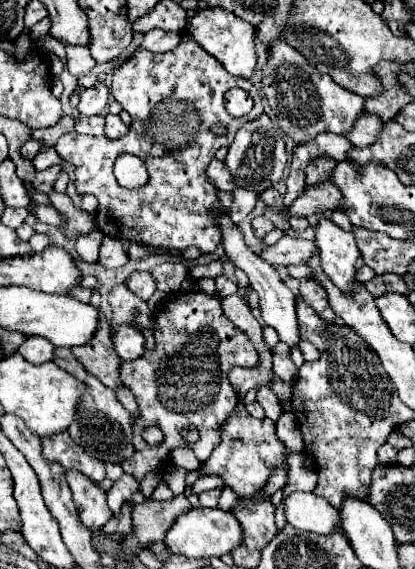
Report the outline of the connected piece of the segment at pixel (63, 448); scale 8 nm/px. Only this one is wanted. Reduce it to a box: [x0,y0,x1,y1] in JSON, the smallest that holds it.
[42,431,106,481]

